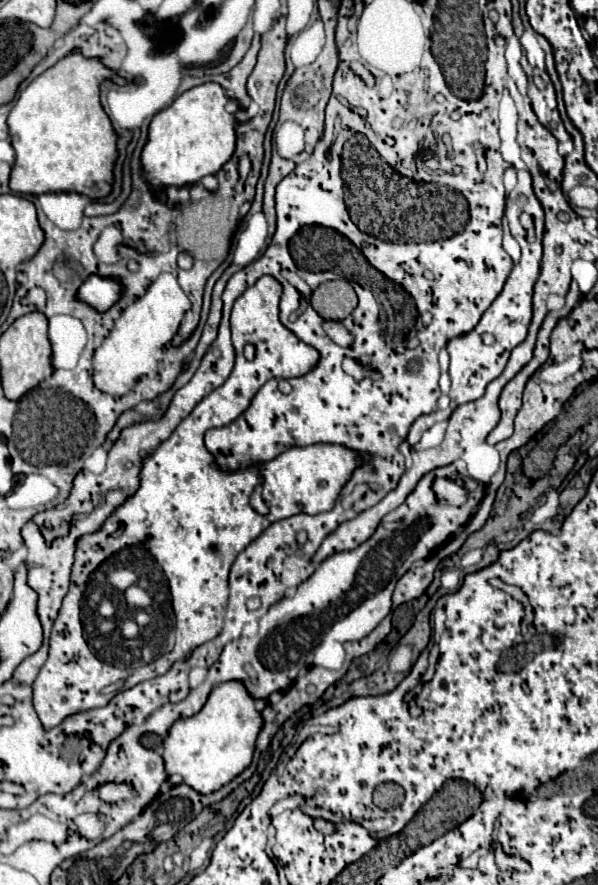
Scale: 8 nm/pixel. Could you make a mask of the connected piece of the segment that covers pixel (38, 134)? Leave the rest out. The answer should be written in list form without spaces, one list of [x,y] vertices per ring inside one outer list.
[[[72,52],[62,58],[56,66],[34,78],[28,88],[20,94],[8,116],[8,132],[16,160],[8,186],[18,194],[46,194],[46,192],[76,192],[92,200],[100,200],[112,190],[112,170],[116,162],[116,132],[112,130],[110,118],[100,106],[100,82],[112,78],[116,84],[124,84],[120,76],[110,72],[100,60],[88,60],[80,52]]]

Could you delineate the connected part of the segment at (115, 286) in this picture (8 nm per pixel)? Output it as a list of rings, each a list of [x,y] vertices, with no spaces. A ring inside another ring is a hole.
[[[92,274],[76,292],[76,300],[88,304],[96,312],[108,312],[122,296],[124,286],[116,276]]]

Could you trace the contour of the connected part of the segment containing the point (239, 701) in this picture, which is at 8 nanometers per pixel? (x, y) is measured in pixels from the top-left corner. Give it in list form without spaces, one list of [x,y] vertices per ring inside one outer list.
[[[224,682],[212,690],[206,706],[198,714],[176,720],[170,726],[168,736],[164,740],[164,752],[162,752],[166,772],[170,776],[172,774],[182,776],[182,782],[200,794],[212,794],[212,792],[220,790],[224,784],[228,784],[230,780],[234,780],[242,770],[248,768],[260,728],[262,728],[262,716],[260,716],[260,712],[256,712],[254,700],[246,692],[246,688],[240,682]]]

